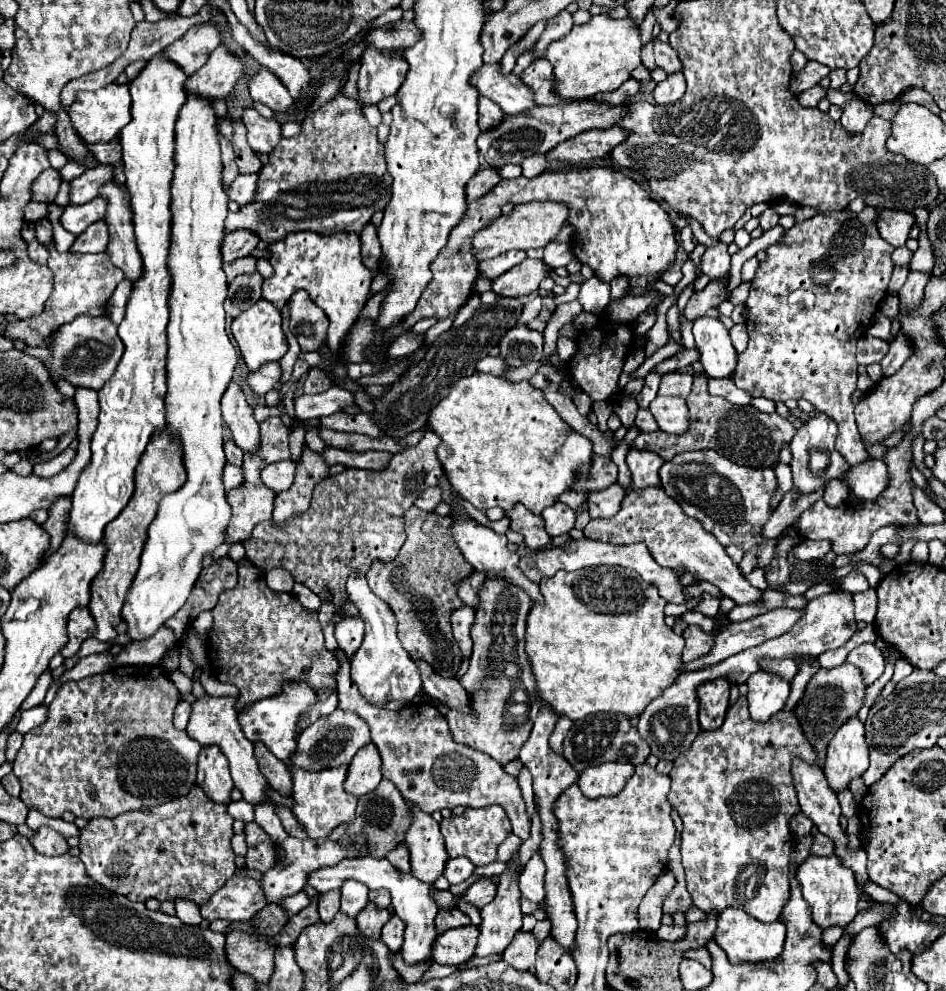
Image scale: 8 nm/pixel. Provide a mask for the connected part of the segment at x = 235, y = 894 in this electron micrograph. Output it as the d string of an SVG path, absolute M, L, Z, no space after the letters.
M235 873L209 901L201 905L205 921L251 921L267 905L261 883L249 875Z

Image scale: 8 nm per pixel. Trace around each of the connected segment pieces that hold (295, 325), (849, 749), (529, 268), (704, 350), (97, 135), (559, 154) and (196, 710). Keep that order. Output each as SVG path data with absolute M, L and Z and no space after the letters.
M295 291L289 299L289 329L297 337L301 351L317 351L327 339L327 315L309 299L309 293Z
M857 715L849 717L827 749L825 777L833 791L849 787L849 781L861 777L869 767L869 747L865 743L865 727Z
M525 259L501 277L491 281L491 291L499 297L521 297L533 293L543 277L549 277L549 265L539 259Z
M701 317L695 319L693 325L695 345L701 353L701 365L707 373L707 377L713 379L725 379L731 377L737 365L737 351L731 345L729 331L719 319Z
M107 85L99 91L79 91L75 101L71 103L71 107L67 109L69 117L71 117L71 123L75 127L75 131L79 133L79 137L87 143L87 145L93 145L93 143L101 143L101 141L111 141L115 139L121 129L131 121L131 111L129 111L129 89L127 85Z
M613 127L609 131L585 131L561 145L555 151L547 153L547 161L565 161L571 165L589 163L593 159L607 157L613 147L623 143L629 137L629 131L621 127Z
M199 697L197 701L191 703L191 717L189 717L189 725L185 729L189 733L191 739L199 741L201 747L211 747L217 745L221 749L221 753L227 757L229 761L229 769L235 781L235 787L243 793L243 799L249 803L259 803L259 801L267 801L265 799L265 789L269 787L269 783L265 781L265 777L261 775L259 767L257 767L257 759L253 755L253 743L249 743L241 731L241 725L237 723L237 711L235 711L235 699L233 697Z

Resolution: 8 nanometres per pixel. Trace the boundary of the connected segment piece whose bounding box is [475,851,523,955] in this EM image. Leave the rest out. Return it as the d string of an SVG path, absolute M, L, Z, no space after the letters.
M519 851L507 861L507 869L499 875L499 889L497 897L481 909L481 925L479 925L479 943L475 955L499 955L505 951L505 947L513 941L515 933L523 925L523 913L521 913L521 891L519 891L519 875L523 871L523 865L519 861Z

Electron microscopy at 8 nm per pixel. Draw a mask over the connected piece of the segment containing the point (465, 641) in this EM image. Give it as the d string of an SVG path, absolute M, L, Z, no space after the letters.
M461 605L459 609L455 609L451 613L451 629L453 629L453 637L459 643L463 657L471 655L473 643L471 643L471 635L469 635L469 627L473 625L473 607L469 605Z

